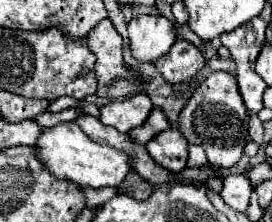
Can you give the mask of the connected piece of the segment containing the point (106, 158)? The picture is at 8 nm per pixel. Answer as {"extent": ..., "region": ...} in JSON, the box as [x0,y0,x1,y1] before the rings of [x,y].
{"extent":[37,122,133,188],"region":[[[63,122],[59,126],[43,130],[37,146],[39,158],[45,166],[57,176],[71,182],[77,182],[81,188],[103,188],[103,186],[119,186],[127,174],[133,170],[133,158],[125,150],[117,150],[113,146],[101,146],[91,140],[75,122]]]}

